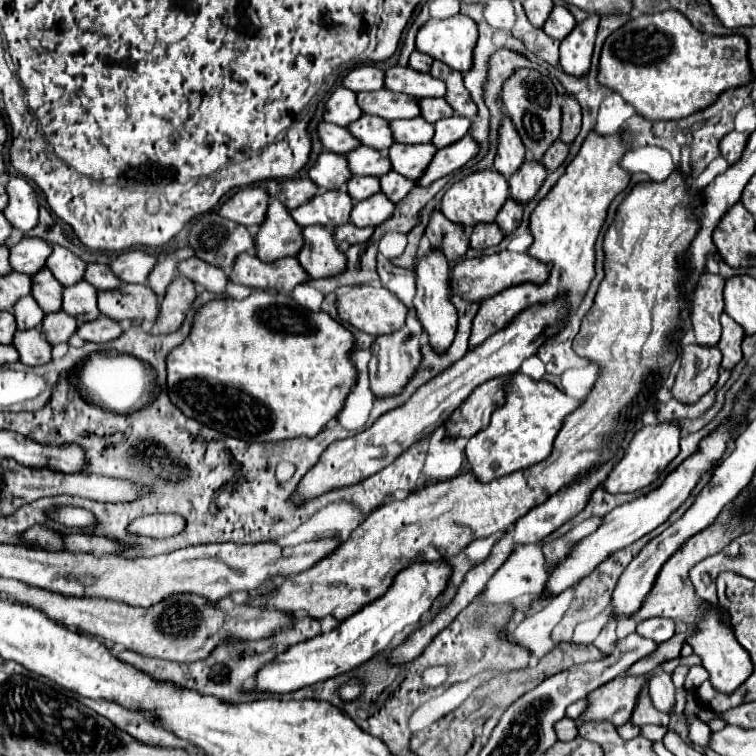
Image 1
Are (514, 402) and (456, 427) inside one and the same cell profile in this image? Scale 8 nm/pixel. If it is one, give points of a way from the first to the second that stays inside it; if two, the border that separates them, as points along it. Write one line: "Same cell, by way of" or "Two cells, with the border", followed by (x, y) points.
Two cells, with the border (468, 440), (475, 433), (479, 433), (479, 431), (482, 431), (489, 425), (491, 415), (499, 407), (502, 407), (502, 404), (505, 404), (506, 385)

